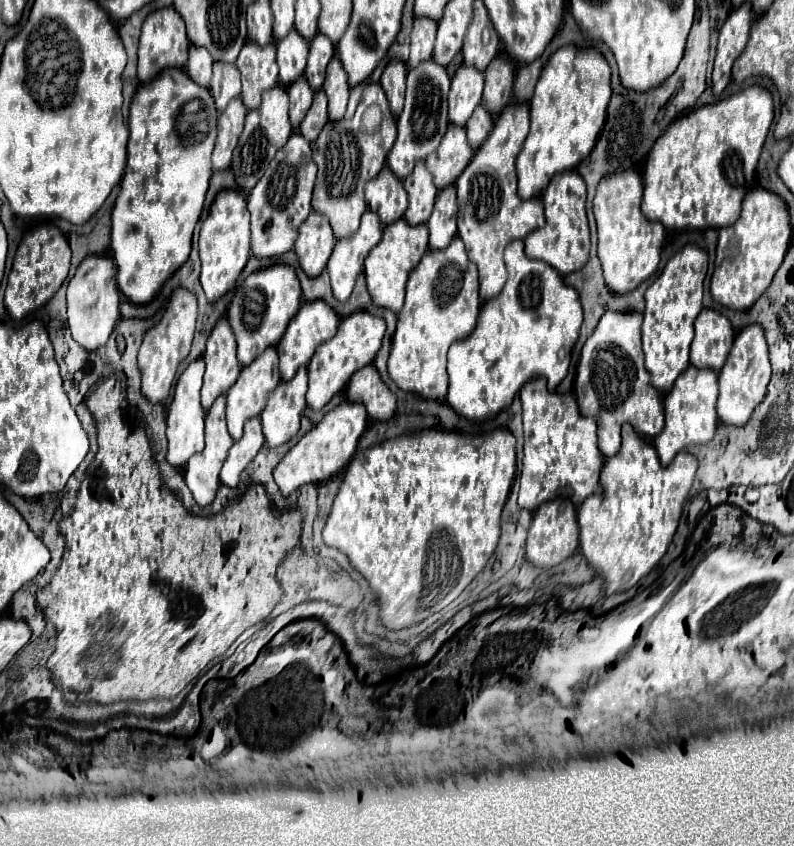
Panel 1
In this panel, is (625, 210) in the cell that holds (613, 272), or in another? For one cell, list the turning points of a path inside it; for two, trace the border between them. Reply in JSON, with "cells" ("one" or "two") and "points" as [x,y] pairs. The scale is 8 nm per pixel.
{"cells":"one","points":[[609,269],[627,229],[623,220]]}

